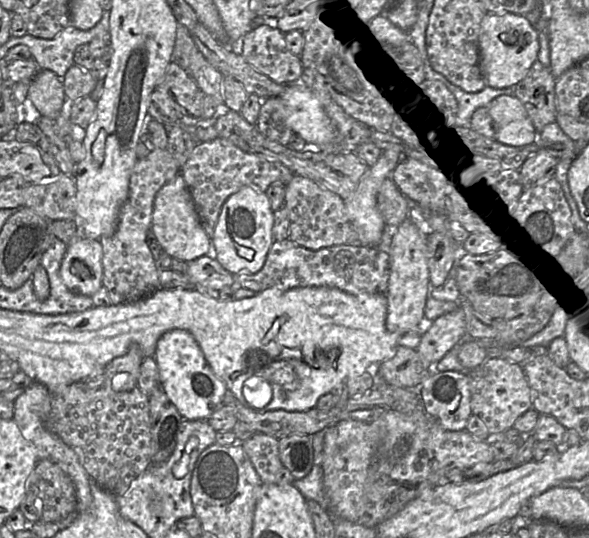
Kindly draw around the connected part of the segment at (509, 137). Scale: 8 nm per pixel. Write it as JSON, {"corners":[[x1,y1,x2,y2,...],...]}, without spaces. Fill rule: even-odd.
{"corners":[[500,95,488,105,493,120,494,140,509,146,523,146,538,138,532,121,516,96]]}

